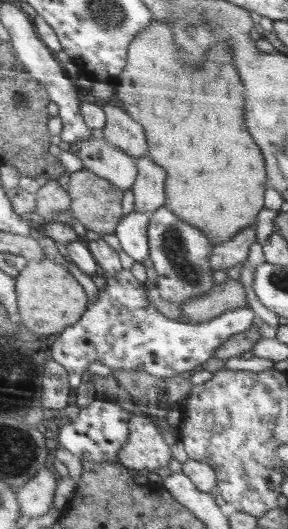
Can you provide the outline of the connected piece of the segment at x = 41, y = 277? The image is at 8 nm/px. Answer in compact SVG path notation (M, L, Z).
M50 259L33 260L17 277L21 313L19 318L38 335L58 334L80 322L89 311L85 286L62 264Z

